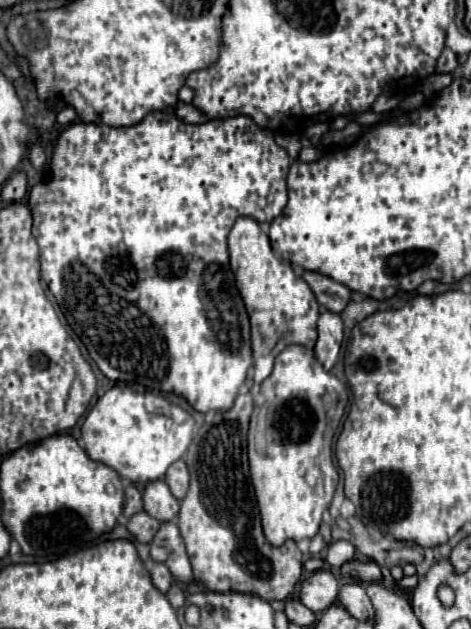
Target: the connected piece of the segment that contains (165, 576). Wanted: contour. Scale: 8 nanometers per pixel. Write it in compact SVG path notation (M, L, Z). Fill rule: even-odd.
M158 563L158 565L150 571L150 575L152 575L152 583L154 583L162 593L166 593L166 591L170 589L172 581L174 581L172 573L168 571L168 567L164 567L164 563Z

